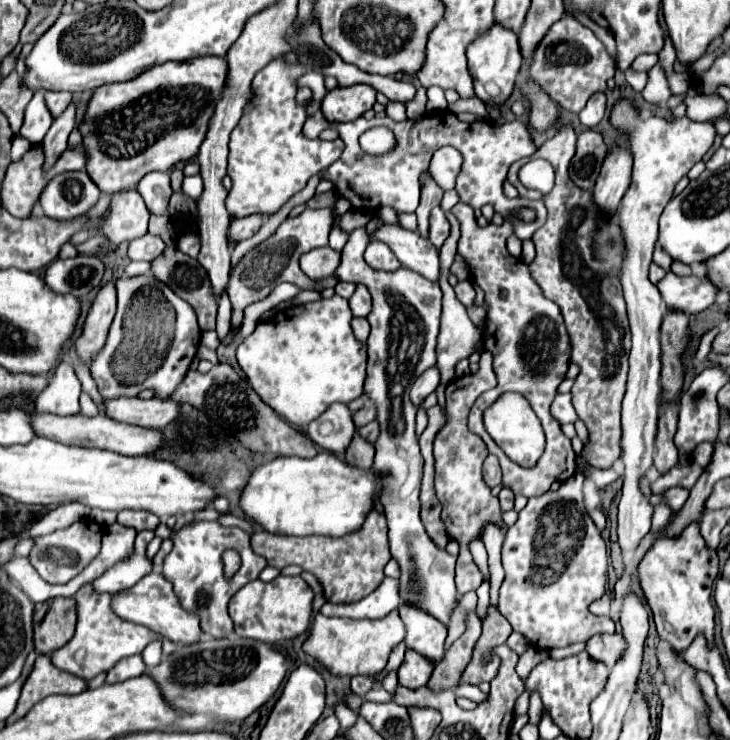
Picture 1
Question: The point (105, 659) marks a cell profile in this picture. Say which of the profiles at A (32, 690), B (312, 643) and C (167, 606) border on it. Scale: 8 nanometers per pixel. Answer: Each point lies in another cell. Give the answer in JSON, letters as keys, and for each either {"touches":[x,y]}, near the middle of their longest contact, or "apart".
{"A":{"touches":[65,671]},"B":"apart","C":{"touches":[130,621]}}

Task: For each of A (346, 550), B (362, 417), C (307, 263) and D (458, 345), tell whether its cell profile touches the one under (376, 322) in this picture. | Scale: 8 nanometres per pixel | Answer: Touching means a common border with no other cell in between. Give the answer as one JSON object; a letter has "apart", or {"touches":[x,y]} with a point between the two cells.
{"A":{"touches":[388,534]},"B":{"touches":[374,406]},"C":{"touches":[339,264]},"D":{"touches":[440,321]}}

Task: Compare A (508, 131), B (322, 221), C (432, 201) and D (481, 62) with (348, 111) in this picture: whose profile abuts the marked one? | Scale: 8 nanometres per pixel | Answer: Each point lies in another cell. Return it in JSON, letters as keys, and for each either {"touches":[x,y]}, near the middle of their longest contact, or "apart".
{"A":{"touches":[346,121]},"B":"apart","C":"apart","D":"apart"}

